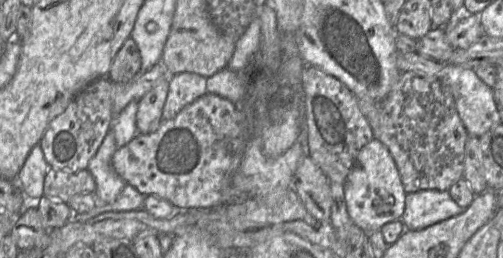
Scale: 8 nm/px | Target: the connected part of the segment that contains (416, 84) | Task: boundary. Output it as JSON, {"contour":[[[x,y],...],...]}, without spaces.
{"contour":[[[410,71],[400,72],[398,80],[383,100],[378,102],[370,97],[357,97],[359,108],[372,128],[373,139],[384,144],[391,153],[407,194],[421,190],[448,191],[454,183],[464,179],[468,132],[446,84],[438,78],[423,77]]]}

